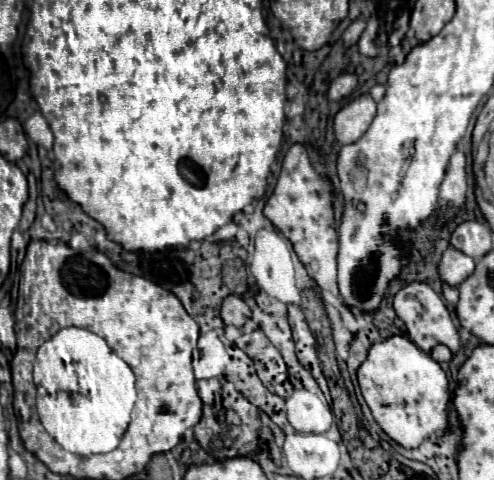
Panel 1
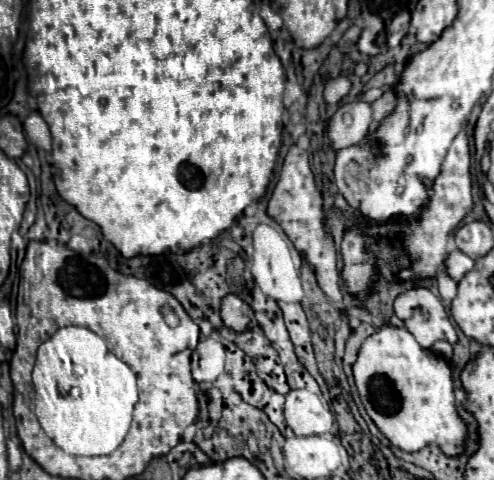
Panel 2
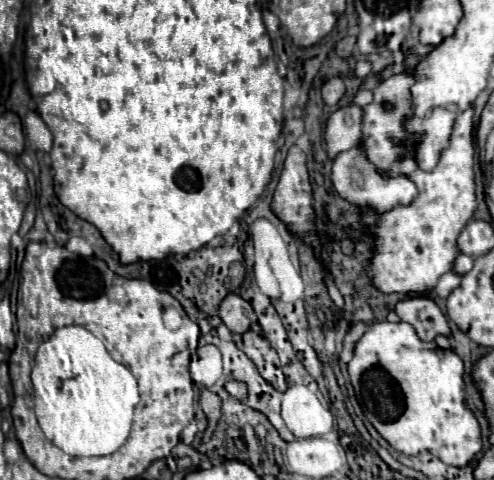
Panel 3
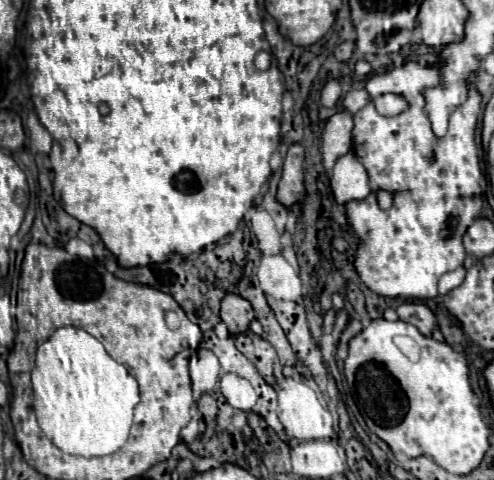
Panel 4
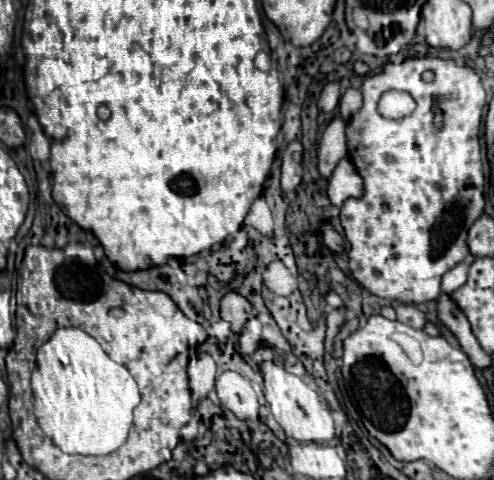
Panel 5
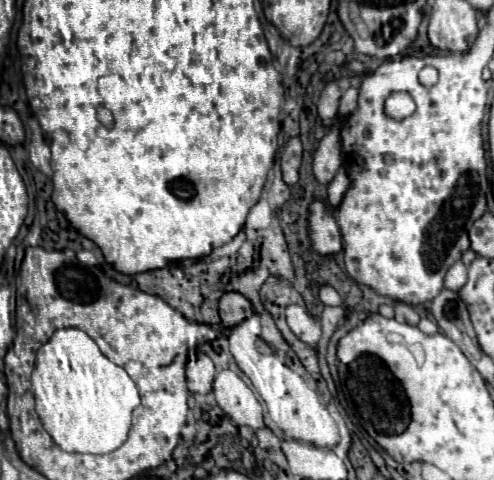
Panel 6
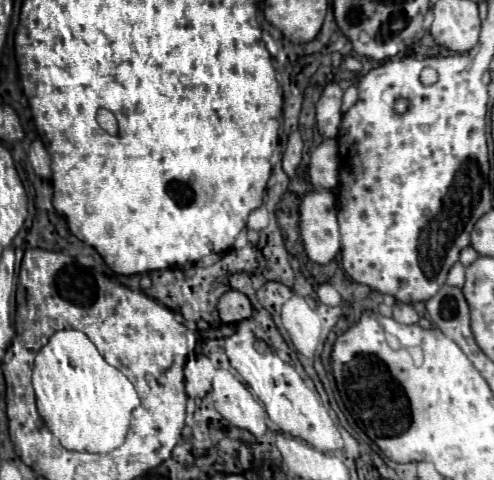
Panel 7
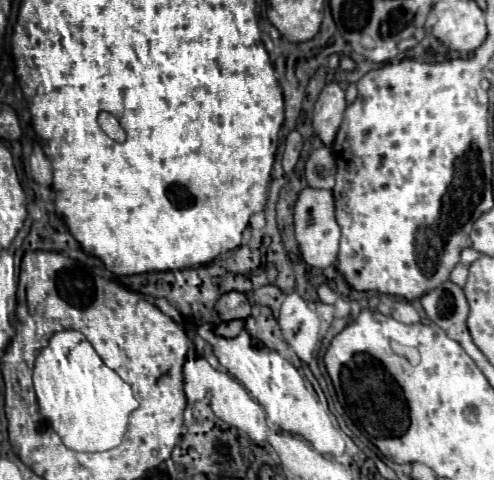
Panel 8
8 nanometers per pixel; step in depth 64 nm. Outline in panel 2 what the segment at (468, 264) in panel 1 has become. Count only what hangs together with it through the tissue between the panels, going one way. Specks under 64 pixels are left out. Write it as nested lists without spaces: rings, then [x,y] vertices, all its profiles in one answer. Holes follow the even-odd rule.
[[[454,250],[450,252],[448,260],[446,260],[446,272],[454,278],[454,280],[460,280],[468,270],[472,270],[474,266],[474,260],[468,258],[464,252],[460,250]]]

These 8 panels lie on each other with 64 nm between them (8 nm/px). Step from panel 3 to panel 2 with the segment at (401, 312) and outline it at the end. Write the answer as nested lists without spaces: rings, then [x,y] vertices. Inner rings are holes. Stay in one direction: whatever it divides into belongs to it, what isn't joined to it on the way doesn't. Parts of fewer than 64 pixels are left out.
[[[426,288],[400,294],[394,302],[394,312],[424,348],[430,348],[436,340],[456,342],[456,330],[442,302]]]

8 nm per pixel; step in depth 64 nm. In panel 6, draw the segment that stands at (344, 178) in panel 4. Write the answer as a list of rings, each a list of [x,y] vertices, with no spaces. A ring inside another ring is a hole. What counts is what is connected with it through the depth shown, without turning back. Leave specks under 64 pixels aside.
[[[340,168],[338,176],[336,176],[336,178],[330,182],[330,186],[328,186],[328,200],[330,200],[330,204],[332,204],[334,208],[340,204],[344,192],[346,192],[346,188],[348,188],[348,184],[350,184],[350,182],[348,182],[346,170]]]

